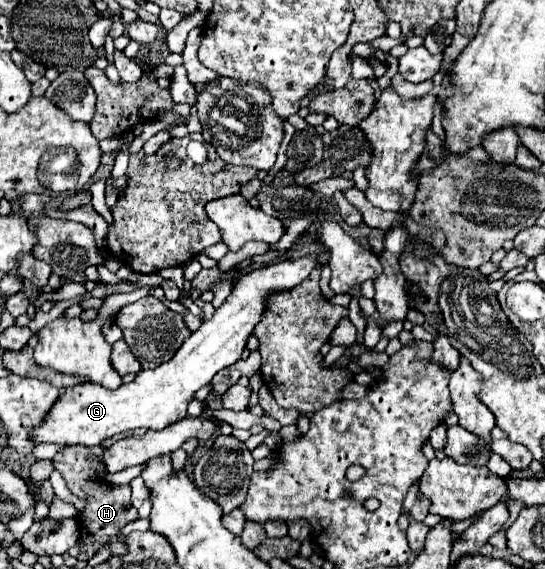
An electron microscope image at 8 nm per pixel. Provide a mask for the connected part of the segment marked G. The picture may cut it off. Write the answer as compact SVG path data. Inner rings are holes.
M304 256L292 262L274 262L266 268L244 274L232 288L232 294L226 298L226 302L216 308L214 316L180 346L172 360L160 364L154 370L140 370L134 382L122 384L116 390L108 390L98 384L76 384L74 388L66 388L30 438L36 444L50 442L60 446L96 446L106 438L130 432L134 428L162 430L186 418L186 406L194 398L196 390L206 386L222 368L234 364L240 358L254 326L264 314L266 298L270 294L298 286L314 266L316 256Z

